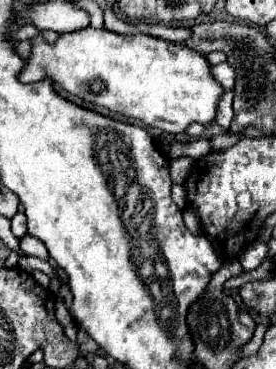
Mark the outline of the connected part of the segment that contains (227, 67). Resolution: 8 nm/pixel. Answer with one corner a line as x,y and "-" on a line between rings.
220,63
220,65
214,65
212,67
216,79
222,83
224,89
234,89
234,83
236,83
236,71
230,63

